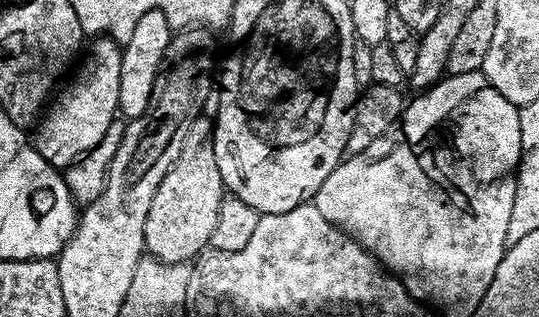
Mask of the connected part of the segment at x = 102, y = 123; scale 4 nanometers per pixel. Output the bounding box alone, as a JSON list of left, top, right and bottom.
[34,37,121,169]

